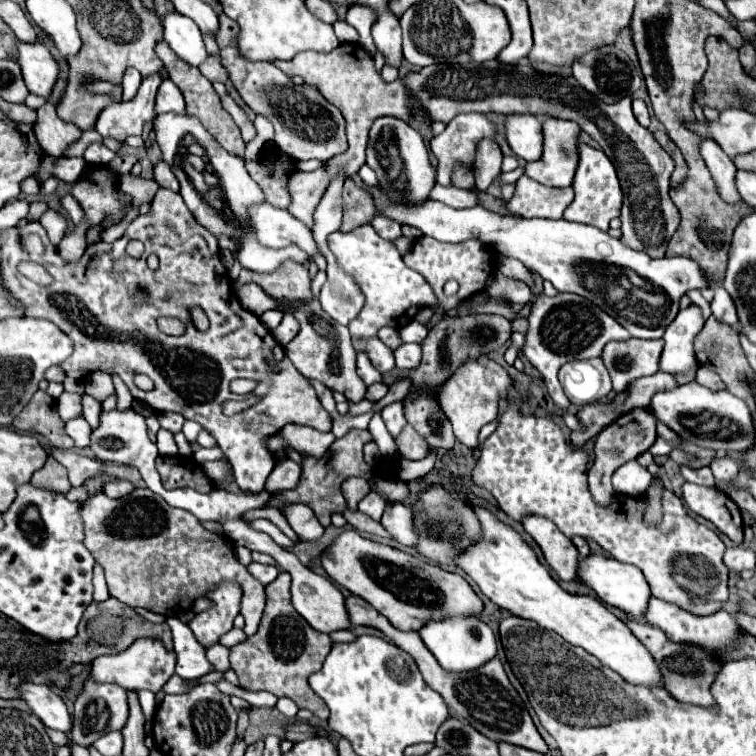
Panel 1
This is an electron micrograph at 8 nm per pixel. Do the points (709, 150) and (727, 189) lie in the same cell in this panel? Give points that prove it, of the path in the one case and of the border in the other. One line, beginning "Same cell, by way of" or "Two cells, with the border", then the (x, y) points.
Same cell, by way of (718, 170)

